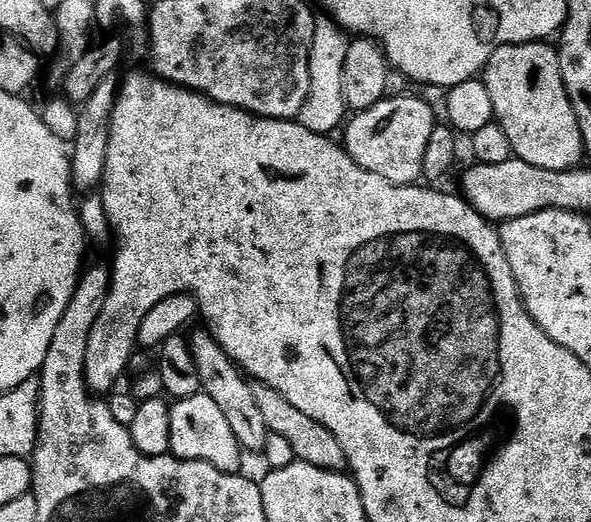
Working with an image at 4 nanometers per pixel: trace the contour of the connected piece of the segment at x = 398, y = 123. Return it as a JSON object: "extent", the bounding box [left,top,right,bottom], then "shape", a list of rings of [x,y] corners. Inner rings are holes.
{"extent":[345,95,437,185],"shape":[[[391,95],[373,107],[358,110],[346,122],[345,148],[365,171],[373,171],[373,175],[381,175],[381,179],[389,179],[394,185],[413,185],[422,178],[425,146],[436,124],[437,118],[429,102],[419,97]]]}

